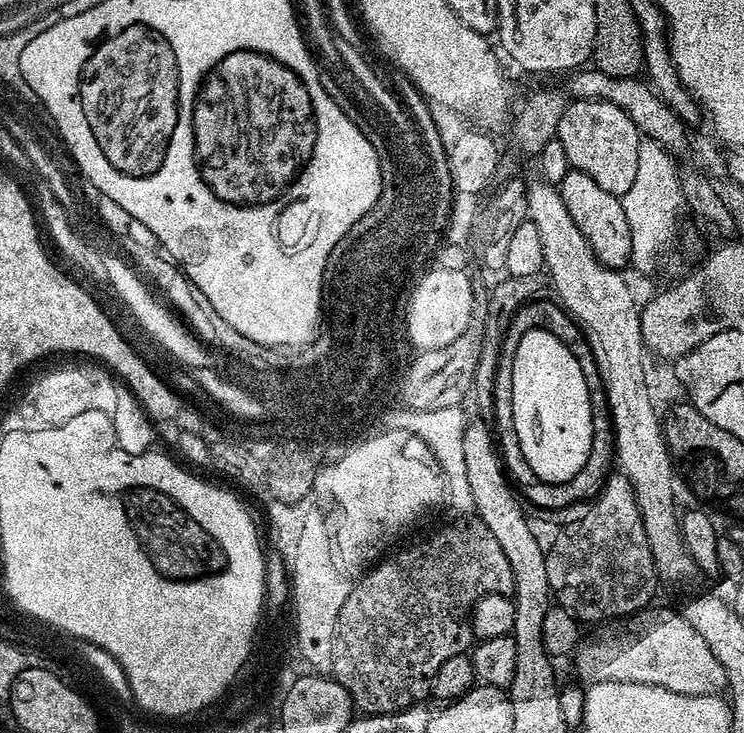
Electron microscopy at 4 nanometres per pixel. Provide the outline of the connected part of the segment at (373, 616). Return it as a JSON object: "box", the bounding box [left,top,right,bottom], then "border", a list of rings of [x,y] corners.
{"box":[331,524,516,714],"border":[[[484,524],[450,528],[433,536],[428,543],[410,550],[401,547],[399,552],[395,552],[385,555],[361,575],[364,577],[357,584],[351,585],[351,592],[338,613],[334,627],[331,675],[348,691],[353,705],[364,714],[398,712],[419,701],[420,691],[431,685],[432,676],[442,662],[461,655],[473,643],[472,632],[460,632],[460,623],[469,619],[475,604],[486,595],[507,596],[516,586],[506,554]]]}

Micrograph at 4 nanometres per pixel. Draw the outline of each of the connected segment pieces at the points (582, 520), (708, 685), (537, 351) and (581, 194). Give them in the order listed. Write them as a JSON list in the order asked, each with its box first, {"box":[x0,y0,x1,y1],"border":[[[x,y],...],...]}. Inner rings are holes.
[{"box":[545,473,660,622],"border":[[[609,473],[603,490],[594,500],[559,508],[555,513],[558,530],[551,548],[549,546],[545,555],[548,587],[559,607],[567,609],[579,621],[584,622],[598,620],[612,611],[618,616],[630,616],[639,613],[652,602],[650,600],[660,579],[654,566],[649,539],[646,538],[632,483],[624,473]]]},{"box":[574,607,728,696],"border":[[[654,607],[629,619],[624,632],[600,636],[589,644],[581,643],[574,652],[577,678],[588,680],[592,684],[611,680],[654,684],[687,696],[714,696],[723,693],[728,688],[726,670],[722,670],[722,662],[714,658],[710,646],[706,646],[702,639],[702,634],[698,634],[698,630],[694,630],[694,626],[690,626],[690,622],[686,622],[679,611],[671,612],[668,608]]]},{"box":[512,327,592,484],"border":[[[545,327],[530,329],[518,343],[513,366],[512,414],[522,454],[537,481],[545,484],[566,482],[574,478],[582,466],[586,466],[592,445],[591,402],[586,378],[582,374],[582,366],[578,366],[578,358],[574,358],[568,347]]]},{"box":[559,170,632,270],"border":[[[570,170],[559,182],[560,197],[566,202],[566,210],[570,210],[570,218],[574,218],[574,226],[588,239],[590,250],[608,268],[624,270],[632,259],[632,239],[630,238],[630,222],[626,222],[624,201],[619,196],[610,194],[610,190],[602,190],[590,174]]]}]

